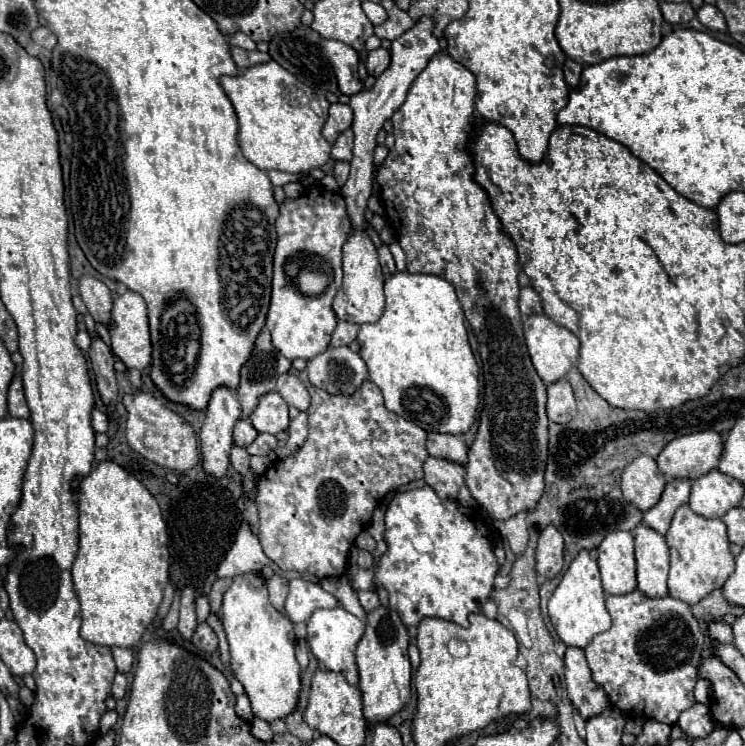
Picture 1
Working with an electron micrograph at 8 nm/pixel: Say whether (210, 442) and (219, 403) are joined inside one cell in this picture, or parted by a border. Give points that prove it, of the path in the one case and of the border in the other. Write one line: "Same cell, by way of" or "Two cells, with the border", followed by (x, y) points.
Same cell, by way of (210, 422)

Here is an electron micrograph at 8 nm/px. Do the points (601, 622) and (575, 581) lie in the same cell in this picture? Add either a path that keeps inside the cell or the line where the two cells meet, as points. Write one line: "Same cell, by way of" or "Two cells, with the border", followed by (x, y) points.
Same cell, by way of (602, 621)

